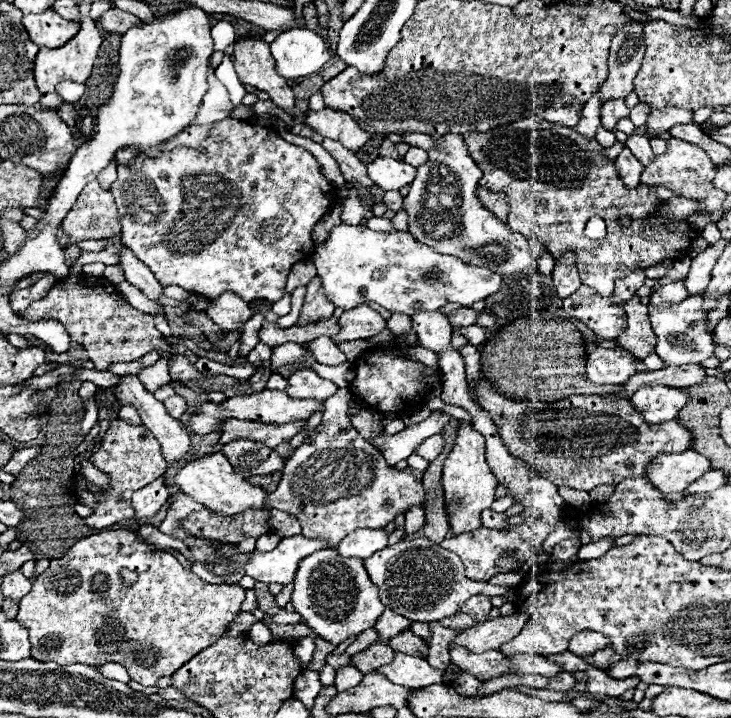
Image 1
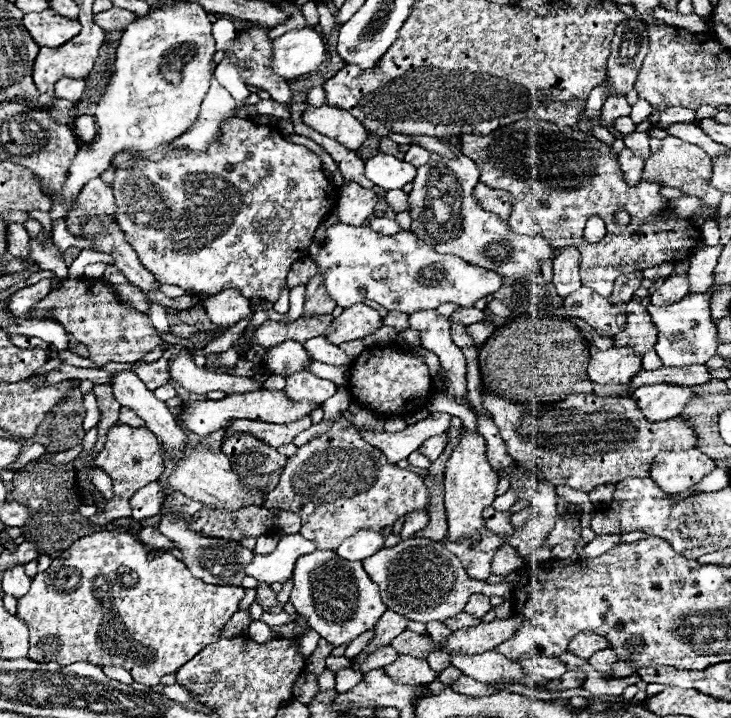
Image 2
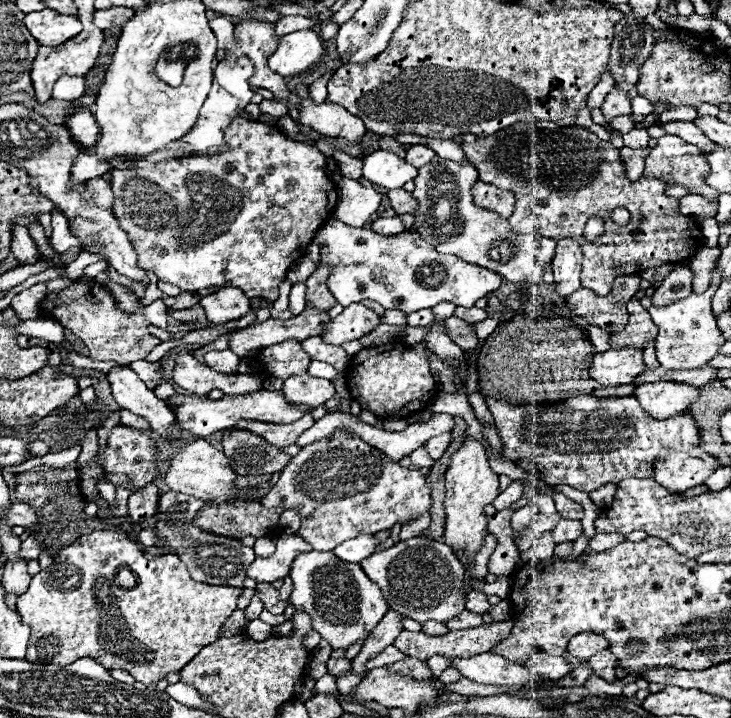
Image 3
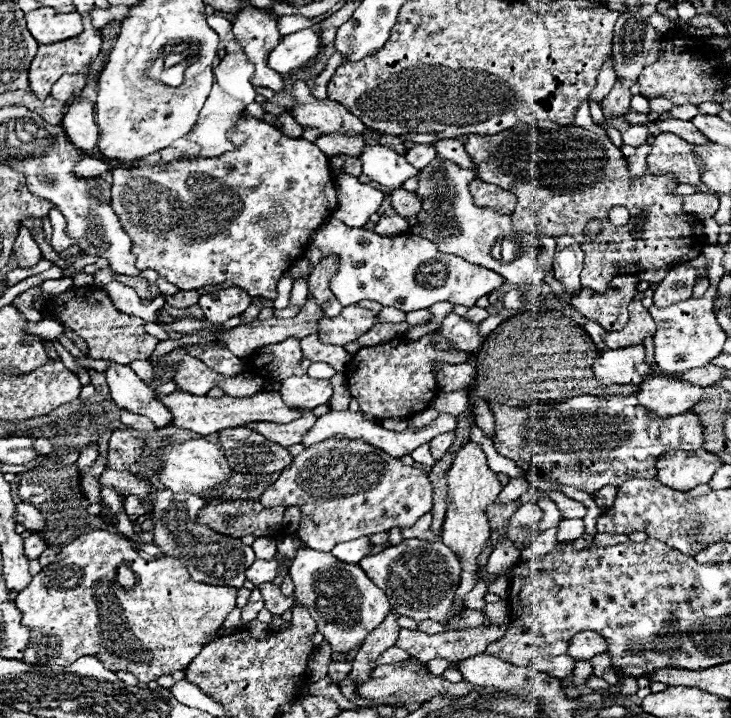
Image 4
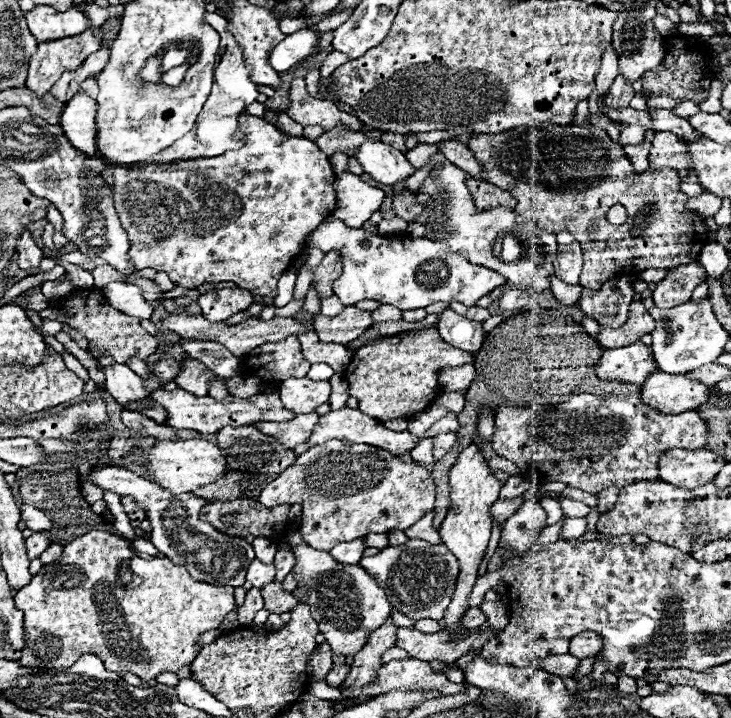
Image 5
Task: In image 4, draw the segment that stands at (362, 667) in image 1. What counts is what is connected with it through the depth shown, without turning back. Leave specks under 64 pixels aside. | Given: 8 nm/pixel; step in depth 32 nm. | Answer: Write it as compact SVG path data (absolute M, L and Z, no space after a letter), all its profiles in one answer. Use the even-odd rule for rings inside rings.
M390 646L388 650L384 650L378 658L376 658L376 662L372 664L372 666L380 666L380 664L394 664L394 662L398 662L398 660L406 660L406 658L410 658L406 652L402 652L400 648L396 648L396 646Z

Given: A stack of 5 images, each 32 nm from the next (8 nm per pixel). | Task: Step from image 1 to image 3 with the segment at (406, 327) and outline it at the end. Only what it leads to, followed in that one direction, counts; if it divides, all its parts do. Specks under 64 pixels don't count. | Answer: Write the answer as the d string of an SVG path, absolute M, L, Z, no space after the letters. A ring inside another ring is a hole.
M386 310L384 316L380 318L382 324L392 324L392 326L406 326L406 314L398 310Z

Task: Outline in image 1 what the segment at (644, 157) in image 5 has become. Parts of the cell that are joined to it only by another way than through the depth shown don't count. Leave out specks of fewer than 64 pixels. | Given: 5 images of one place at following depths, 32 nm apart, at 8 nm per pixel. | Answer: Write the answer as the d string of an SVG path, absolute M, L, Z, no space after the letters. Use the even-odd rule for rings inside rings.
M624 148L622 154L616 158L616 168L618 168L618 176L622 176L622 184L626 184L626 188L636 188L640 184L640 174L644 170L644 166L640 164L640 160L634 158L634 154Z

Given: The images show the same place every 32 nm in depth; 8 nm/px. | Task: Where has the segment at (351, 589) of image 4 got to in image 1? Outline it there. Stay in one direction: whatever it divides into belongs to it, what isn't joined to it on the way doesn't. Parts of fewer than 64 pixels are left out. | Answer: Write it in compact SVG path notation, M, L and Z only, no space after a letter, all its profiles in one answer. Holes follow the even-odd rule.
M334 550L314 552L300 562L294 578L292 604L304 618L304 624L334 646L342 644L354 634L372 628L386 608L378 598L376 584L372 584L366 574L364 560L338 556Z

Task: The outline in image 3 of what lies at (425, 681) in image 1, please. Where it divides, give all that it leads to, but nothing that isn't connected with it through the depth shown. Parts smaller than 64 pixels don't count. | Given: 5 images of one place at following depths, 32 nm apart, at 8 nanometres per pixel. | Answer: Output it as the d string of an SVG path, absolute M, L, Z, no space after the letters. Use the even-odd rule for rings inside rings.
M404 656L402 660L394 662L390 666L390 672L398 672L400 676L410 676L414 680L430 680L430 678L434 678L428 664L418 660L418 658L412 658L412 656Z

